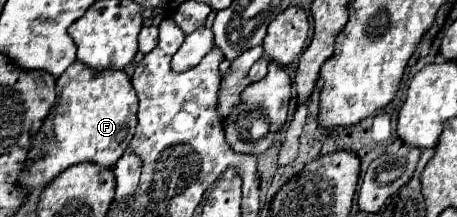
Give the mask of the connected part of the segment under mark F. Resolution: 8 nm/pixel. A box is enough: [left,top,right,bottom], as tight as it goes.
[20,62,138,188]

